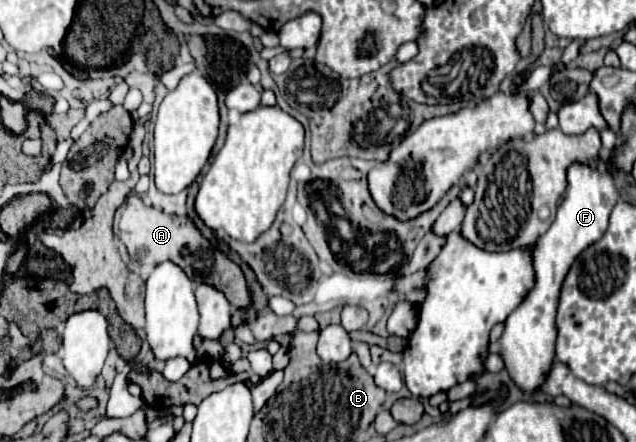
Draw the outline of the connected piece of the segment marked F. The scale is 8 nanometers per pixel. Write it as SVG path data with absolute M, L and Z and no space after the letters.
M575 163L567 171L567 195L557 209L557 217L547 233L543 233L533 247L533 271L535 283L531 291L523 297L523 301L509 313L505 319L505 329L501 339L491 345L491 351L501 355L505 367L513 379L513 383L523 393L539 391L551 371L555 361L555 339L557 339L557 295L561 291L561 283L569 273L569 267L577 259L577 255L593 245L605 233L609 225L609 213L617 203L615 189L615 173L607 163L601 169L591 169L587 165Z

